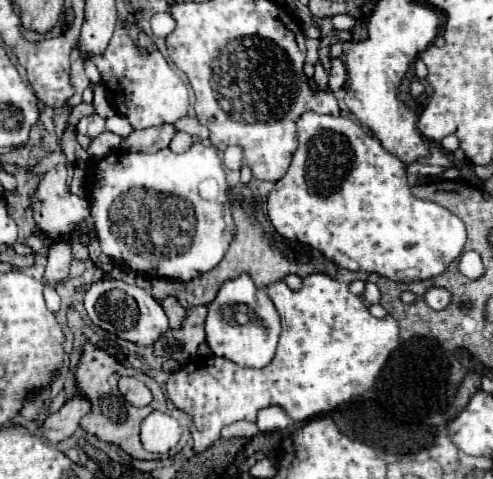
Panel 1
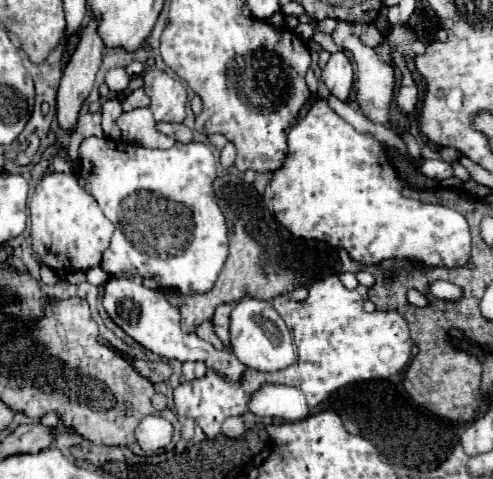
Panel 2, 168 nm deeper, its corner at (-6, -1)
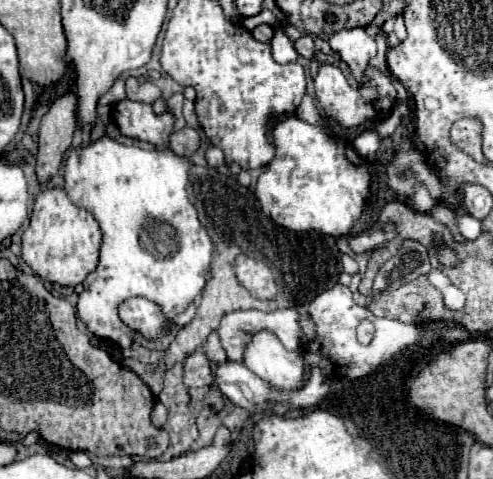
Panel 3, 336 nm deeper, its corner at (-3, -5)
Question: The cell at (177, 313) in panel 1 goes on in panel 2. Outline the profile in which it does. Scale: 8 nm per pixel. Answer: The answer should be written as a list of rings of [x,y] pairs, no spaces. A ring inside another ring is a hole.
[[[204,322],[204,324],[200,324],[198,328],[196,328],[196,334],[202,338],[202,340],[206,340],[206,342],[210,342],[214,348],[224,348],[224,344],[218,340],[218,336],[212,332],[212,324],[210,322]]]

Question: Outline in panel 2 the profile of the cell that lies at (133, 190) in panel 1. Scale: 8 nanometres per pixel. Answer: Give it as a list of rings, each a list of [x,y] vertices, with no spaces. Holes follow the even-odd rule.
[[[90,136],[78,150],[78,184],[96,198],[104,216],[114,224],[110,248],[100,268],[112,278],[130,278],[148,288],[176,288],[182,296],[208,292],[228,256],[228,230],[218,208],[212,182],[216,178],[214,156],[208,144],[176,142],[172,148],[144,148],[128,142],[114,142],[106,136]]]

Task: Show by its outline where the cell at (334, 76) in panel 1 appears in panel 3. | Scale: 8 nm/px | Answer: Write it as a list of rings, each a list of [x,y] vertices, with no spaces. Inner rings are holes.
[[[323,64],[319,68],[319,74],[315,76],[315,96],[319,104],[323,106],[327,116],[333,116],[339,120],[345,128],[357,128],[359,124],[367,120],[383,120],[391,114],[393,104],[397,100],[397,92],[391,84],[389,78],[385,78],[379,70],[374,67],[367,69],[367,82],[361,84],[359,88],[351,88],[349,82],[345,80],[343,72],[335,64]]]

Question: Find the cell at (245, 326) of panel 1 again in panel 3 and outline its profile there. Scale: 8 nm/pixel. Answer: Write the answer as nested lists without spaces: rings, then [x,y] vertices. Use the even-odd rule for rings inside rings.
[[[259,330],[251,336],[243,352],[243,364],[275,388],[297,388],[303,384],[301,354],[287,350],[269,330]]]

